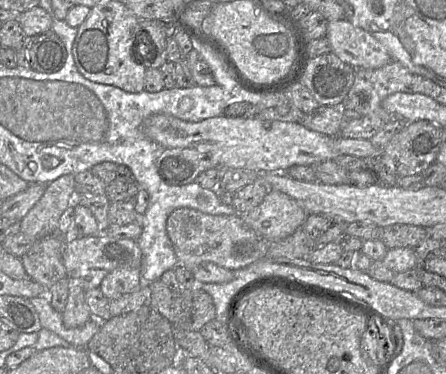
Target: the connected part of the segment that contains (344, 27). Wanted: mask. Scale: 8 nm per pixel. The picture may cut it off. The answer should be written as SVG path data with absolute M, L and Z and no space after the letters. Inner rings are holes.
M347 19L328 21L326 38L331 52L355 69L377 69L392 61L373 35Z

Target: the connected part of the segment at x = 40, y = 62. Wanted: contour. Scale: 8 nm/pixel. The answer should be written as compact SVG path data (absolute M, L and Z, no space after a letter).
M52 30L27 37L24 46L34 71L51 74L61 70L66 62L65 45Z

